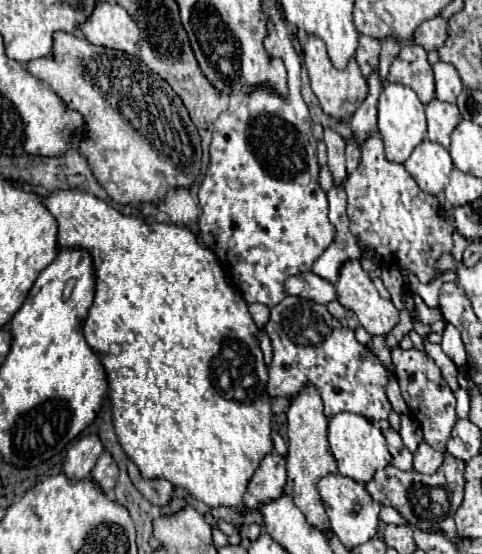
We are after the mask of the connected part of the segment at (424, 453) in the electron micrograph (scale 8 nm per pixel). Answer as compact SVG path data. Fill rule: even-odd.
M421 443L419 449L413 453L415 471L419 473L437 473L437 469L443 465L443 455L431 449L427 443Z

